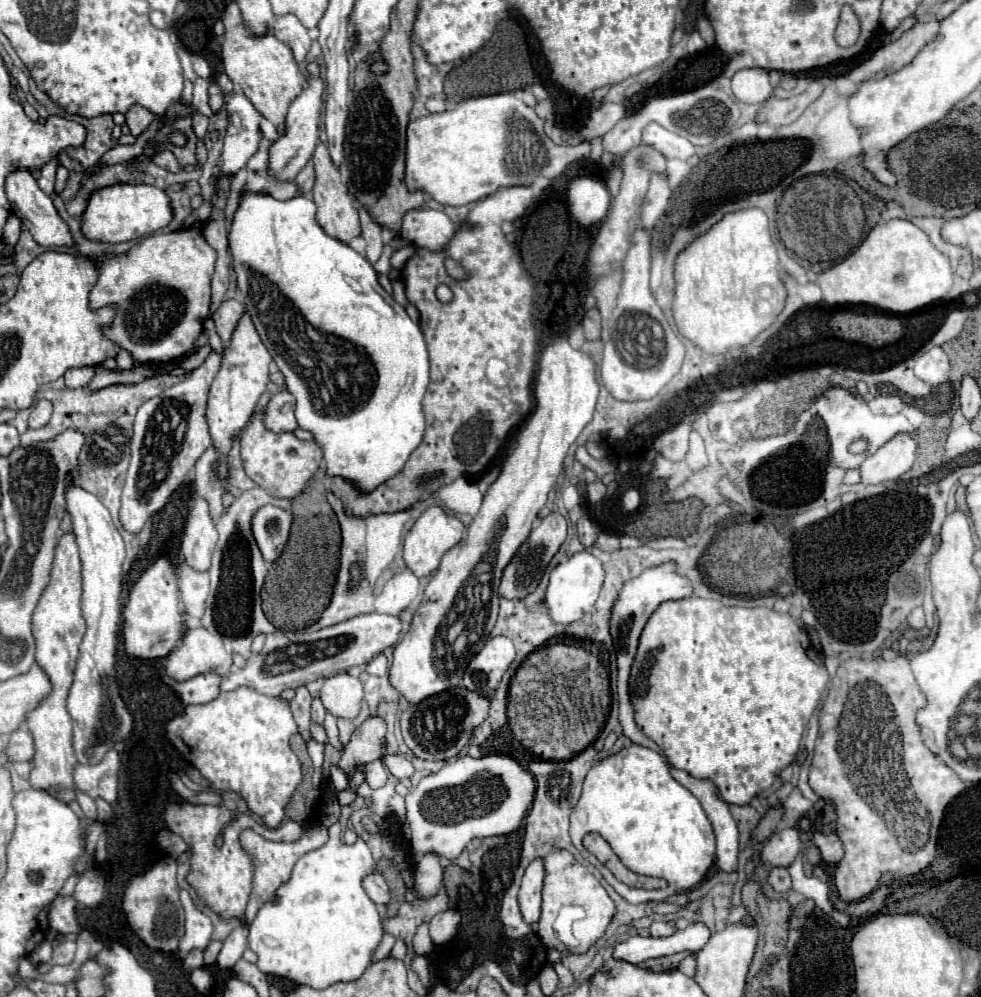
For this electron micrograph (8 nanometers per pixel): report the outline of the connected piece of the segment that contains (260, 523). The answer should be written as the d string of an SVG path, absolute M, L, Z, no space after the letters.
M263 505L255 511L255 517L251 519L251 531L255 533L255 541L265 561L275 561L283 551L291 521L291 511L279 509L275 505Z

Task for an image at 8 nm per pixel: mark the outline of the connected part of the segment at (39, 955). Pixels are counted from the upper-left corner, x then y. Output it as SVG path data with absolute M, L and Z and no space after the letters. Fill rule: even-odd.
M43 941L27 959L29 959L31 965L35 965L35 967L39 967L39 965L43 965L43 963L49 963L49 961L51 961L51 943Z

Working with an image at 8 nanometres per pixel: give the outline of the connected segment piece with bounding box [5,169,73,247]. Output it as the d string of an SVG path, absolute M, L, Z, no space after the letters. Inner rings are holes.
M15 169L15 171L11 171L7 175L7 181L5 181L5 193L7 193L7 199L11 201L13 213L19 219L23 217L23 223L27 225L27 229L31 231L33 239L39 245L45 245L45 247L47 245L73 245L73 239L69 235L67 223L57 215L57 209L53 207L53 201L49 199L49 195L45 195L37 187L37 181L33 179L29 169Z

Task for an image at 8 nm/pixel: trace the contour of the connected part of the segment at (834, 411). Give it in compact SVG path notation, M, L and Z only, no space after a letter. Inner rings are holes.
M831 387L827 389L819 399L817 399L817 409L819 417L825 421L831 451L829 451L829 461L843 467L843 469L855 469L863 463L863 459L871 453L875 453L883 443L887 443L893 435L897 433L913 433L913 425L903 417L903 415L875 415L867 403L861 403L855 395L841 387Z

